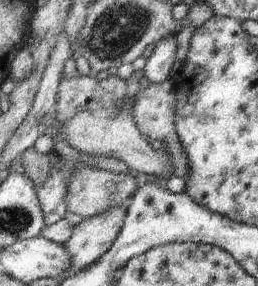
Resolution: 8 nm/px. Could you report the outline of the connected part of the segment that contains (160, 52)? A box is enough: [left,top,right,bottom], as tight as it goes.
[143,35,176,86]

